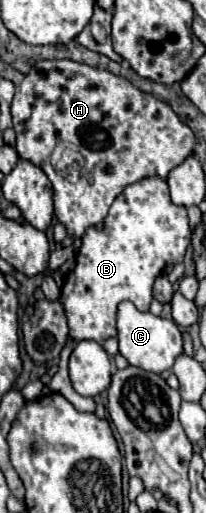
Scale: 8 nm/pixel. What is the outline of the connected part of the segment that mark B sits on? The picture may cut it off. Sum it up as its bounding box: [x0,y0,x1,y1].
[61,177,189,345]

